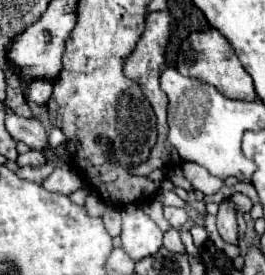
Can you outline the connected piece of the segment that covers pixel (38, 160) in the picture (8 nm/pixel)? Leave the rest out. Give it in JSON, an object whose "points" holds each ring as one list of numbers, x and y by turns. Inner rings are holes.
{"points":[[27,151,25,155,19,155,17,157,17,165,23,167,23,165,31,165,31,167,41,167,47,163,47,157,43,151]]}

